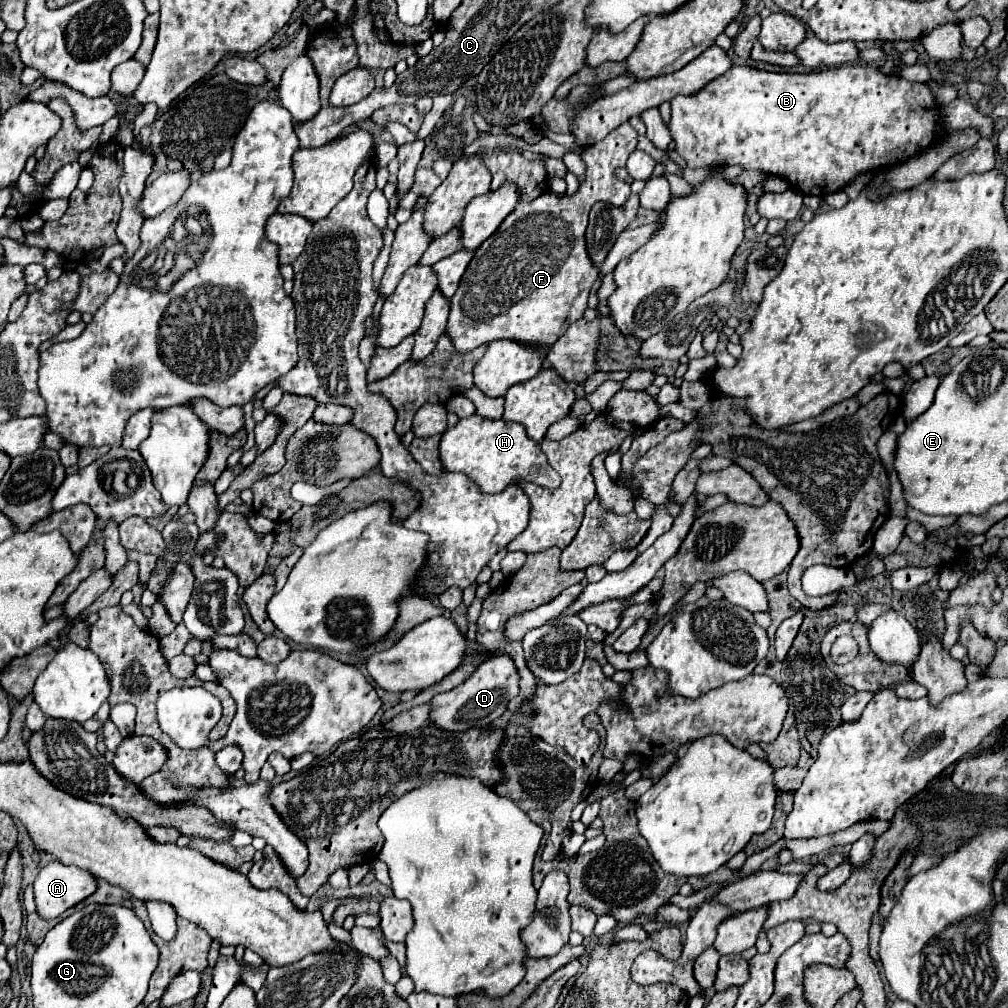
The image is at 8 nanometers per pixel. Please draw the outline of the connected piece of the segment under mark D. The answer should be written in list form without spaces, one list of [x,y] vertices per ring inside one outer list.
[[[493,656],[487,658],[477,666],[477,670],[459,686],[455,686],[449,692],[437,694],[431,700],[431,718],[433,722],[443,730],[463,732],[469,728],[485,728],[491,722],[495,722],[505,710],[509,700],[513,700],[519,694],[519,672],[513,660],[509,656]]]

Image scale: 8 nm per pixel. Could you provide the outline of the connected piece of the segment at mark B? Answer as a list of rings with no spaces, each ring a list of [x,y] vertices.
[[[845,64],[845,66],[835,66],[835,68],[827,68],[827,70],[821,70],[821,72],[809,72],[809,74],[765,72],[765,70],[757,70],[757,68],[751,68],[751,66],[733,66],[723,76],[711,80],[705,88],[701,88],[701,92],[695,92],[693,96],[675,96],[671,100],[669,132],[671,132],[671,138],[675,140],[677,154],[687,162],[689,168],[705,168],[705,166],[713,166],[713,164],[721,164],[721,166],[741,164],[745,170],[761,170],[765,174],[781,176],[793,188],[797,188],[803,194],[813,194],[813,196],[825,198],[827,194],[837,192],[839,188],[843,188],[847,182],[851,182],[857,174],[861,174],[865,170],[879,168],[879,166],[885,166],[885,164],[893,164],[893,162],[917,156],[921,152],[921,148],[925,152],[929,146],[933,146],[937,142],[939,128],[935,128],[935,126],[937,126],[937,106],[935,106],[935,100],[931,96],[929,86],[919,84],[919,82],[909,82],[905,78],[885,76],[877,70],[877,66]]]

